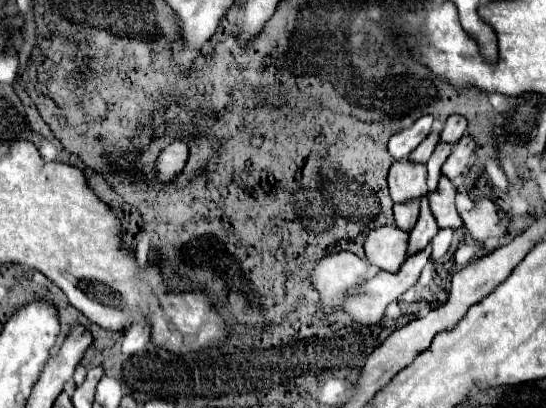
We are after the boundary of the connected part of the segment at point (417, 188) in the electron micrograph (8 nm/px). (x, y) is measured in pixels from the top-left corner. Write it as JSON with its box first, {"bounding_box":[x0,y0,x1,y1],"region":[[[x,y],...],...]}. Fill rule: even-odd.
{"bounding_box":[389,161,427,203],"region":[[[395,161],[389,169],[389,191],[395,203],[427,195],[427,167],[423,163]]]}

